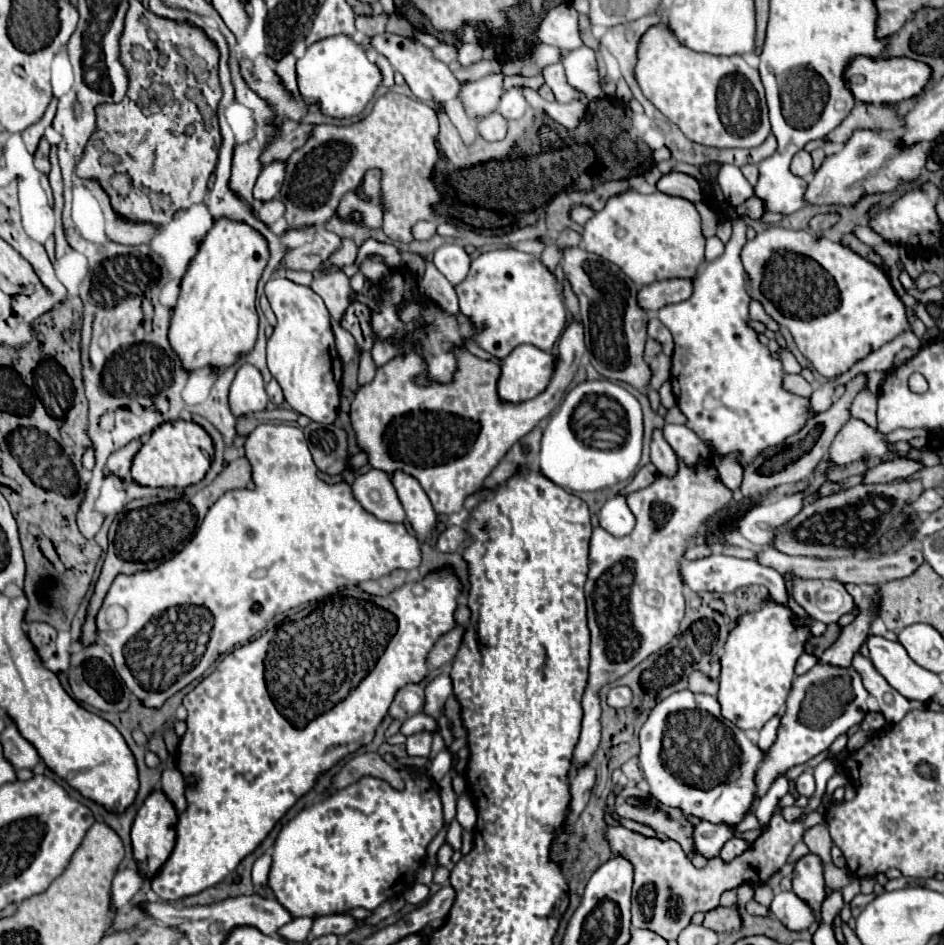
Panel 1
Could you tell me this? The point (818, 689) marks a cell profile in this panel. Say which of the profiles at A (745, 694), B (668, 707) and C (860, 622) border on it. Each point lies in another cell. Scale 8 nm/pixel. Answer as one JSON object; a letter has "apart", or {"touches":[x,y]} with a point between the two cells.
{"A":{"touches":[787,695]},"B":{"touches":[754,785]},"C":{"touches":[833,665]}}

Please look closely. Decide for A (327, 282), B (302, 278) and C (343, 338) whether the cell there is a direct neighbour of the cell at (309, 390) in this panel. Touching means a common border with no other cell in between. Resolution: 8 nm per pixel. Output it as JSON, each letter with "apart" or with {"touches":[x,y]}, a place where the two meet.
{"A":{"touches":[322,301]},"B":{"touches":[294,281]},"C":{"touches":[333,335]}}

